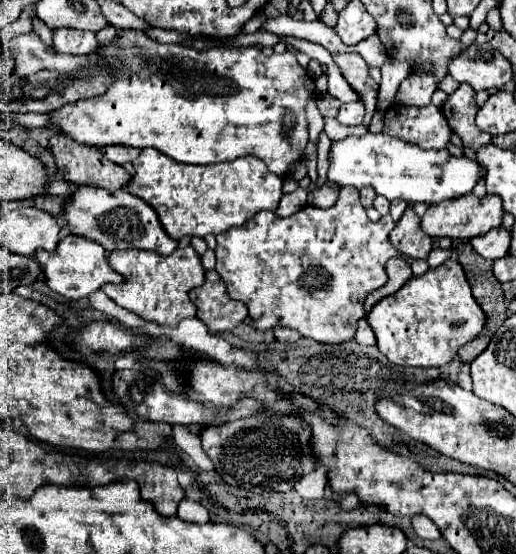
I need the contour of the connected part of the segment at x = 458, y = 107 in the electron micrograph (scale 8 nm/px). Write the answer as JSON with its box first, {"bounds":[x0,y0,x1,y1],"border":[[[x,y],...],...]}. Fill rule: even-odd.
{"bounds":[442,83,492,149],"border":[[[462,83],[442,105],[450,129],[462,139],[462,145],[468,149],[480,149],[492,143],[492,135],[478,131],[474,123],[478,111],[474,95],[474,89],[468,83]]]}

